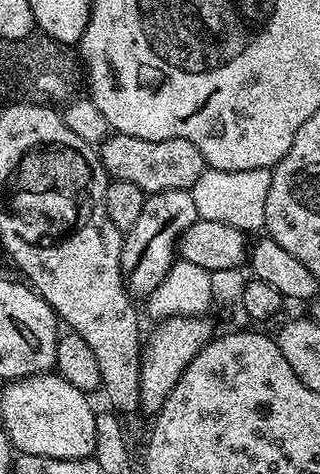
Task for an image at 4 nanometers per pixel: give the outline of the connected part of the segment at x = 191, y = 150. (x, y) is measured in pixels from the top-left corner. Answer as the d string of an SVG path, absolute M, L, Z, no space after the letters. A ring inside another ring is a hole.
M109 133L98 146L102 164L109 179L126 180L138 184L145 195L166 192L167 190L191 190L193 184L202 176L206 163L202 152L190 144L190 140L138 140L138 136Z

